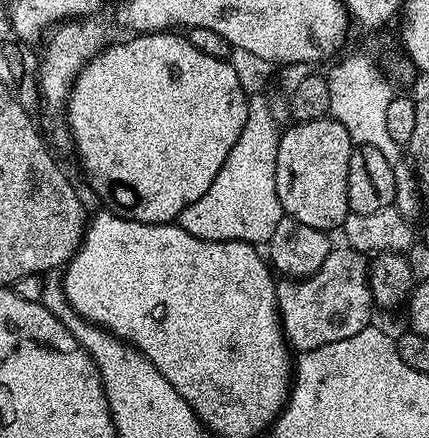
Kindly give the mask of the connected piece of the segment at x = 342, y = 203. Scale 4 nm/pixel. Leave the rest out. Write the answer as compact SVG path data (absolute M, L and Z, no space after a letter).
M331 118L293 123L292 128L284 128L278 142L278 166L276 167L276 189L278 202L284 216L292 216L306 226L331 233L332 228L339 229L348 217L348 199L346 198L346 170L350 170L350 154L353 142L346 134L346 126Z

